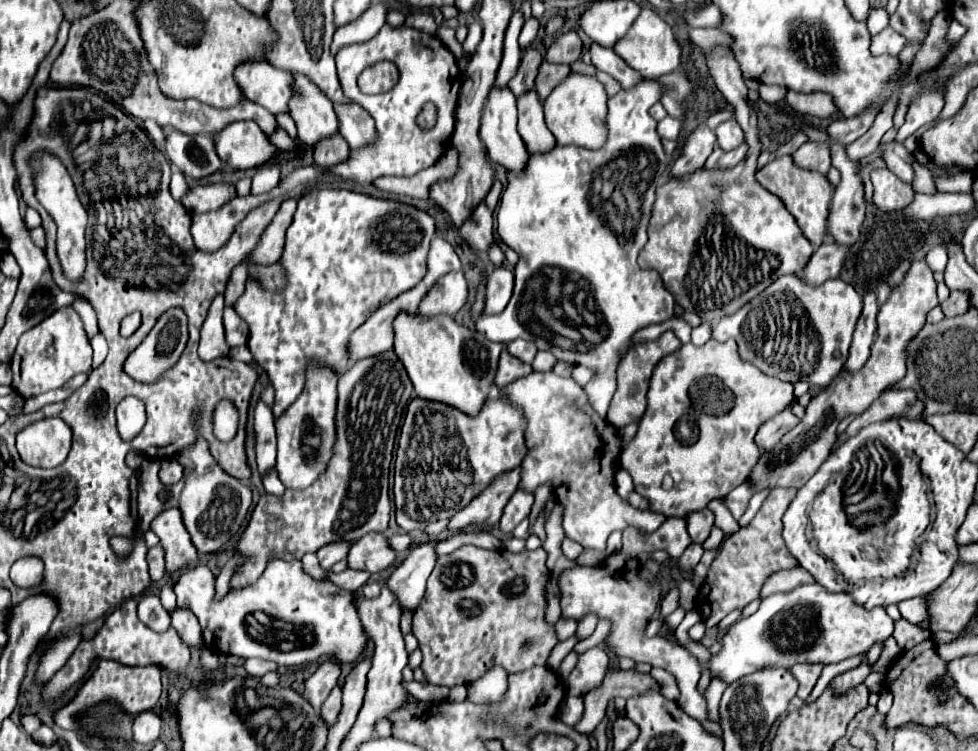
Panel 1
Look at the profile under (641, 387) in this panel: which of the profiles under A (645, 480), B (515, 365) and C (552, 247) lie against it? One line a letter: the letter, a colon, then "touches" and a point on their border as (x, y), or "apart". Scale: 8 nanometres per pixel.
A: touches (651, 376)
B: apart
C: touches (616, 378)

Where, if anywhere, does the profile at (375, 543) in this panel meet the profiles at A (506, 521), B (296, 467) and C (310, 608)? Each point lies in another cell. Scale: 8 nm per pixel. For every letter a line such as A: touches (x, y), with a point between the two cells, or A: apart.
A: apart
B: apart
C: apart

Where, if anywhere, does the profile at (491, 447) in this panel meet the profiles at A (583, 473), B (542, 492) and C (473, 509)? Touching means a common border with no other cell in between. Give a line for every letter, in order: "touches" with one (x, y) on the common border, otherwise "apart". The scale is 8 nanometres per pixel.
A: touches (524, 422)
B: apart
C: touches (484, 489)

